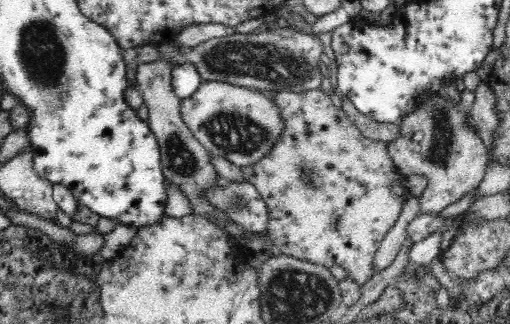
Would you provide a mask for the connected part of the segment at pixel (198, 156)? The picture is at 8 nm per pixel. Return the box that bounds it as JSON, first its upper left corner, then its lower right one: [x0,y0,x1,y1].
[134,59,225,219]

